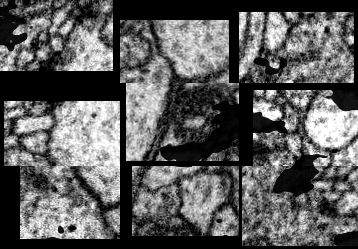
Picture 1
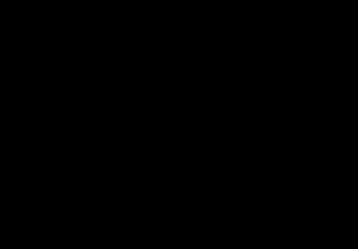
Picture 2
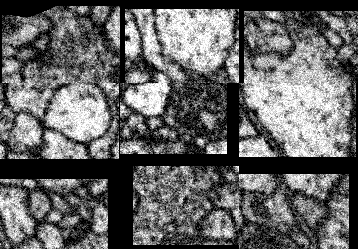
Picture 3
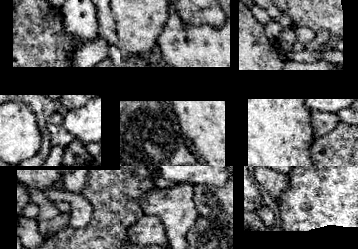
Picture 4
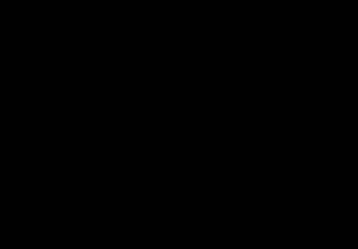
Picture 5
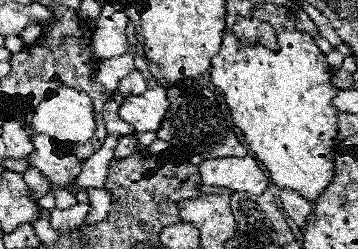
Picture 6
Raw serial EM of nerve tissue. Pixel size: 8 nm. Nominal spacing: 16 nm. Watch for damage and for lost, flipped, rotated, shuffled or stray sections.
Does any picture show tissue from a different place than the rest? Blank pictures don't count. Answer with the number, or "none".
none

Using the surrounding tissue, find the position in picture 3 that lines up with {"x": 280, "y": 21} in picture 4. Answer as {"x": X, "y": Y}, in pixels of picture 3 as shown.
{"x": 353, "y": 45}

